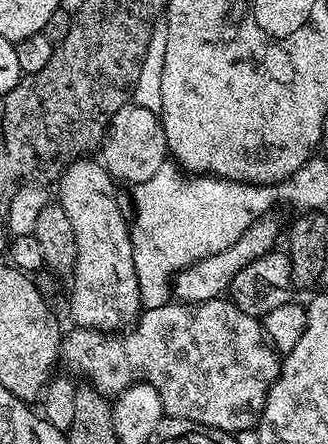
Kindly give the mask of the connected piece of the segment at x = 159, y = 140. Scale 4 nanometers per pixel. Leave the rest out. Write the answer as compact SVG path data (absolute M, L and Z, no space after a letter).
M135 104L127 105L112 115L108 122L110 125L102 145L100 162L117 182L124 181L131 186L148 182L156 175L169 154L169 145L161 120L151 108Z

